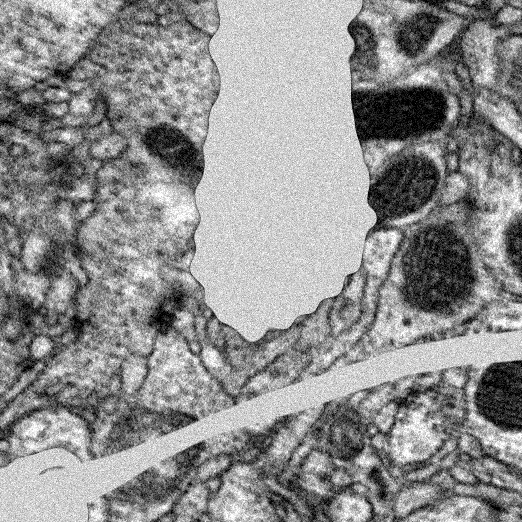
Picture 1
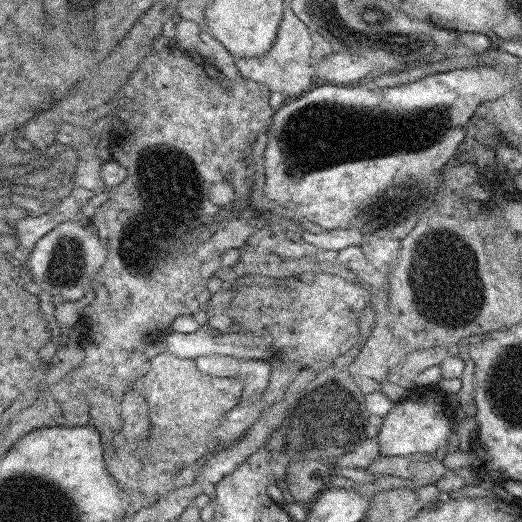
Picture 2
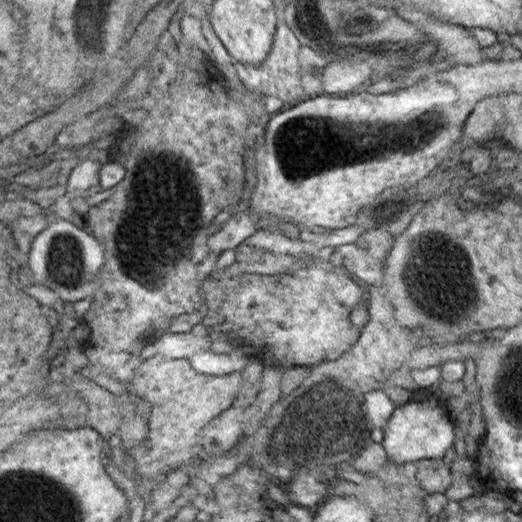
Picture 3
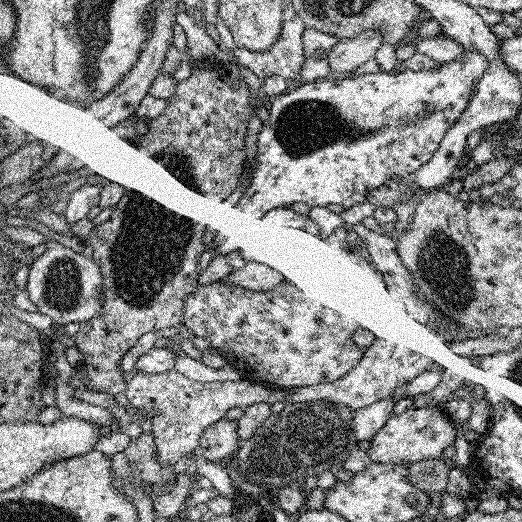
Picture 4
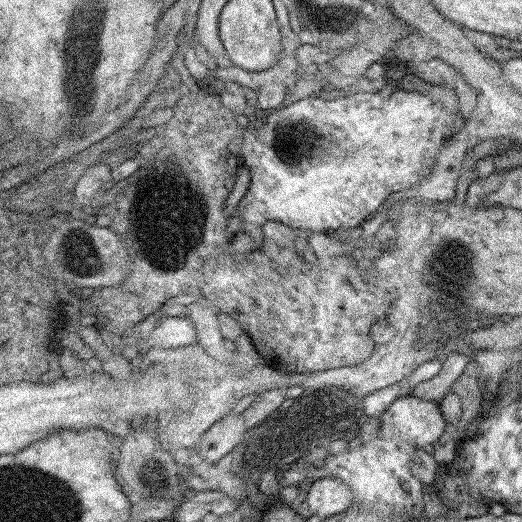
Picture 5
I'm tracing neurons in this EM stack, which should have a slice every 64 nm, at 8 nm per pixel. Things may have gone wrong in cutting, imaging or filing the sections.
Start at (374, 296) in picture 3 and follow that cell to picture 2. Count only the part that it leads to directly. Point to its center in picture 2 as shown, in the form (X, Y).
(382, 352)

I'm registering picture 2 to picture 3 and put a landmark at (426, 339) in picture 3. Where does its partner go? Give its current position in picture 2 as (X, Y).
(428, 341)

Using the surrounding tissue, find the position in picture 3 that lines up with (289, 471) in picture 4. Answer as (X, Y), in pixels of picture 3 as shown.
(303, 463)

